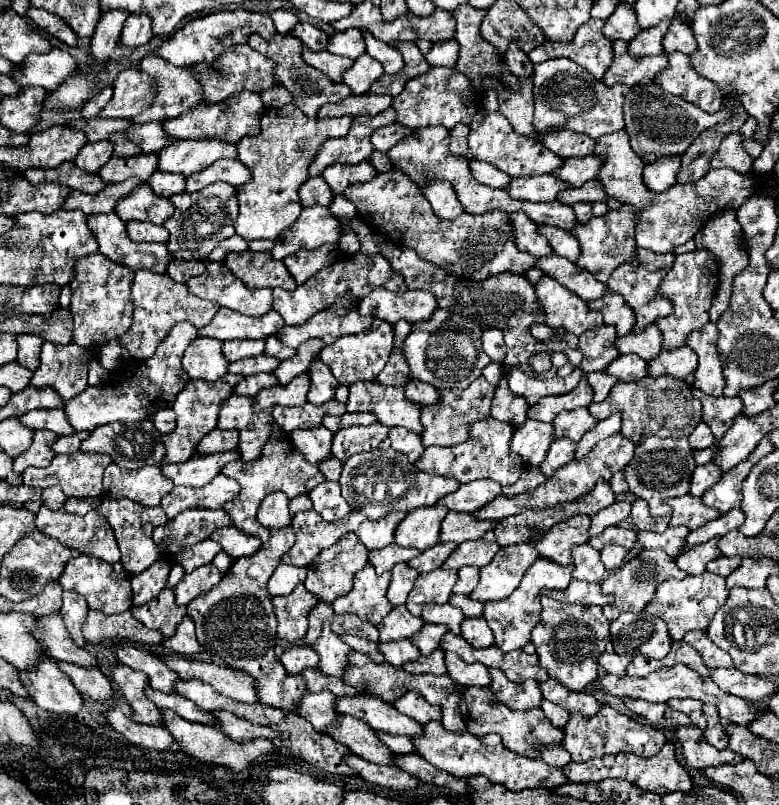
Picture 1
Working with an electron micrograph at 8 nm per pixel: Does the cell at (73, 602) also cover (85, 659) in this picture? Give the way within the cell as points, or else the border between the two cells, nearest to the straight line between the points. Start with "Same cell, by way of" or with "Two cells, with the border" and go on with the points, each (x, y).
Two cells, with the border (59, 613), (66, 629), (68, 629), (70, 637), (76, 642), (78, 647), (84, 648)

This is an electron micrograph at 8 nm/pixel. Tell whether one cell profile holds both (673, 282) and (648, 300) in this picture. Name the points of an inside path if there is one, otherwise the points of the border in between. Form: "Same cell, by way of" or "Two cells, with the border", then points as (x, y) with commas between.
Two cells, with the border (673, 307), (672, 302), (669, 299), (659, 296), (657, 292), (659, 284), (662, 282), (664, 275), (667, 275), (667, 272), (672, 268), (673, 263)

